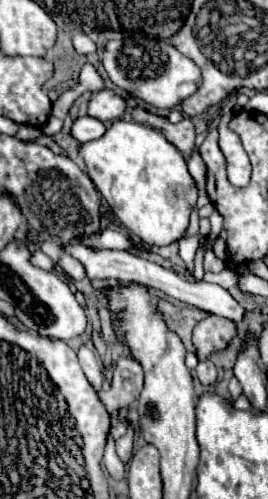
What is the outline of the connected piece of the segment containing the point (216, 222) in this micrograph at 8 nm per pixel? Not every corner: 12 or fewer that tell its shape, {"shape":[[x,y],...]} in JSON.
{"shape":[[213,211],[211,219],[211,243],[213,247],[213,241],[219,237],[219,231],[223,227],[223,219],[217,211]]}

